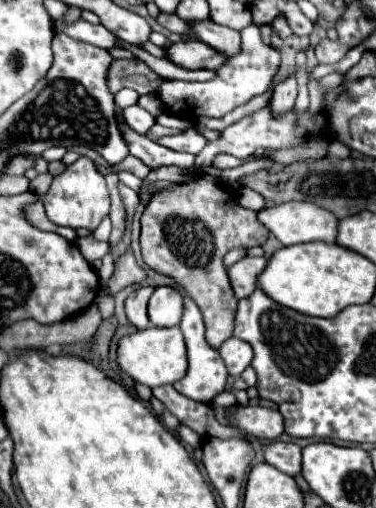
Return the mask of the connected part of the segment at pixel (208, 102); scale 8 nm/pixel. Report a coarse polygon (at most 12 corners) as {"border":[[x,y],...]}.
{"border":[[256,24],[208,82],[164,80],[156,96],[190,120],[266,92],[280,54]]}

